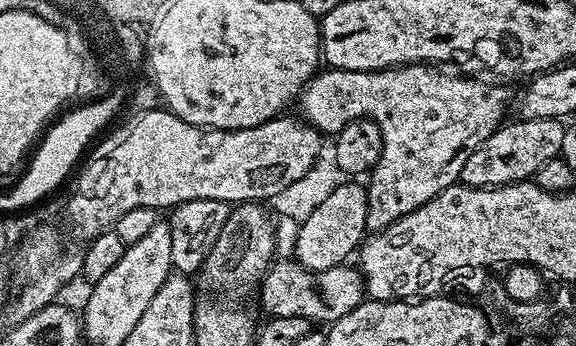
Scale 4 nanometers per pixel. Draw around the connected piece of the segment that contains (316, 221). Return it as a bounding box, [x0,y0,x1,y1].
[293,181,368,271]

